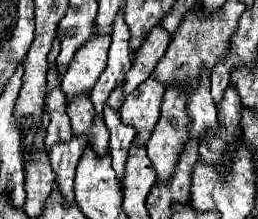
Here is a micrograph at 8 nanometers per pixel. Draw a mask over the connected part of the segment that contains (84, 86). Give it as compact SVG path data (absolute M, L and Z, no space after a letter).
M93 35L73 57L65 75L61 77L61 91L65 93L67 103L71 103L81 93L87 93L95 87L99 75L107 65L107 49L111 37Z

